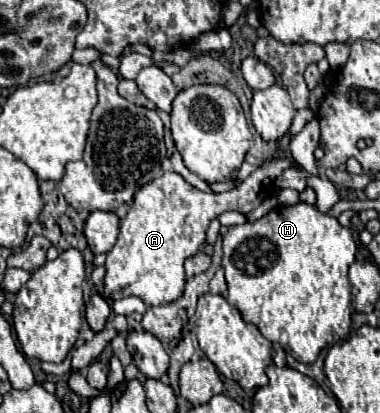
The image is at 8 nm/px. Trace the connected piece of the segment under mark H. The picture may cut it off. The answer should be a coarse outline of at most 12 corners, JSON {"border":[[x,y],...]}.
{"border":[[279,205],[223,237],[227,301],[297,361],[351,331],[350,228]]}

